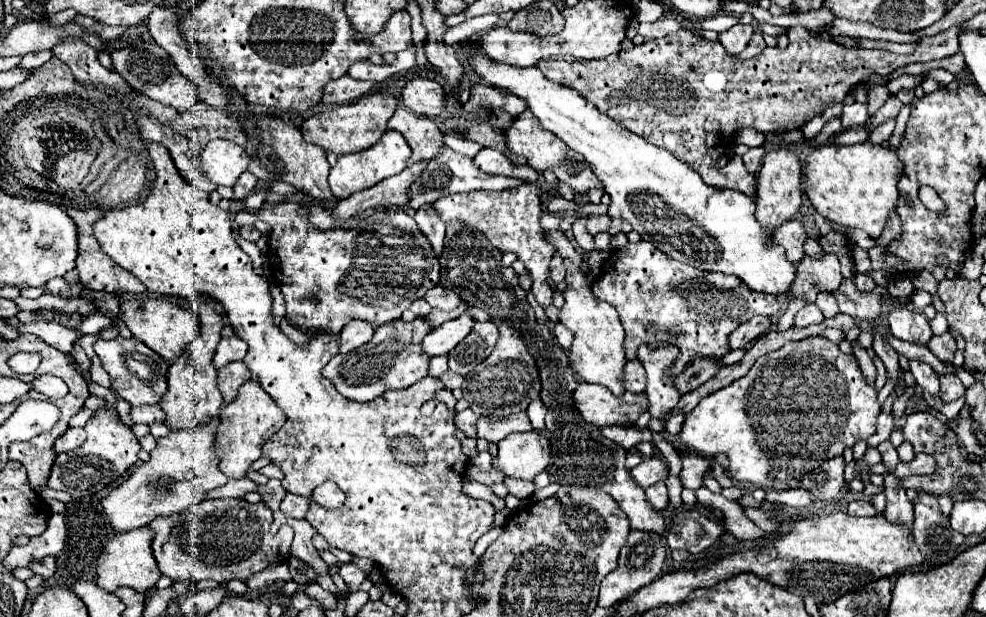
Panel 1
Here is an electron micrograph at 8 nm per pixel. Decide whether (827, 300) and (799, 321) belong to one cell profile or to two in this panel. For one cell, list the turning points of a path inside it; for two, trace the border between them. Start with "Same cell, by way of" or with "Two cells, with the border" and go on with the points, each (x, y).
Two cells, with the border (813, 302), (816, 303), (816, 305), (822, 310), (822, 313), (824, 314), (825, 318)

